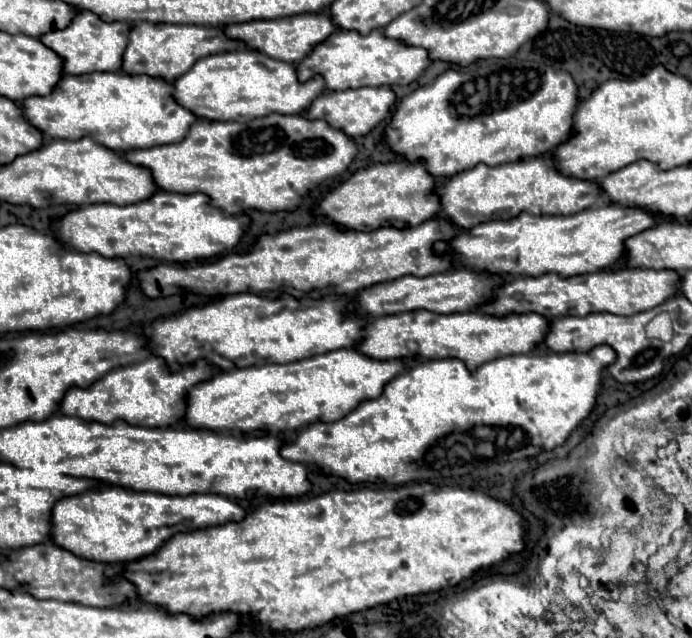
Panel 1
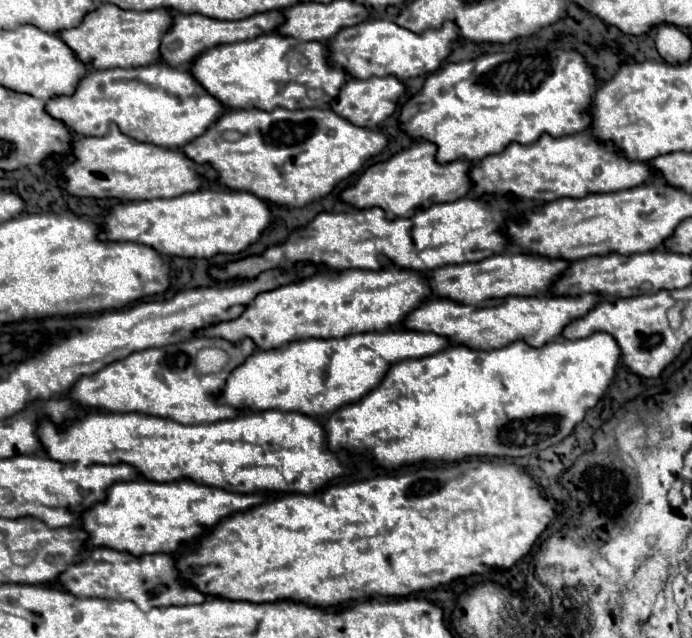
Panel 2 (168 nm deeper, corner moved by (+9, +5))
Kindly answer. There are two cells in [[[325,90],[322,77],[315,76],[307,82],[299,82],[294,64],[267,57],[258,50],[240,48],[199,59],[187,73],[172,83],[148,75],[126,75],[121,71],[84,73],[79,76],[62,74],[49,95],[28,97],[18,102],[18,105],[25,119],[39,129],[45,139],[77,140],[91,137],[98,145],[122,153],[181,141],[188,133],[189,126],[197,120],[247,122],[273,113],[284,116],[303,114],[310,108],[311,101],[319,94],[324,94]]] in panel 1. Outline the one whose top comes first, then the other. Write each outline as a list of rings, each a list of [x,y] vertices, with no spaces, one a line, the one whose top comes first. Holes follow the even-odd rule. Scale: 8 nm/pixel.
[[[246,48],[199,59],[187,73],[174,79],[172,87],[172,97],[181,107],[198,120],[216,122],[247,122],[273,113],[284,116],[303,114],[310,108],[311,101],[326,90],[322,77],[299,82],[294,64]]]
[[[121,71],[94,72],[83,75],[62,74],[49,95],[32,96],[18,102],[30,125],[43,133],[45,139],[77,140],[91,137],[98,145],[115,152],[126,152],[175,143],[185,138],[189,126],[198,120],[193,113],[181,107],[172,97],[172,83],[148,75],[126,75]]]

